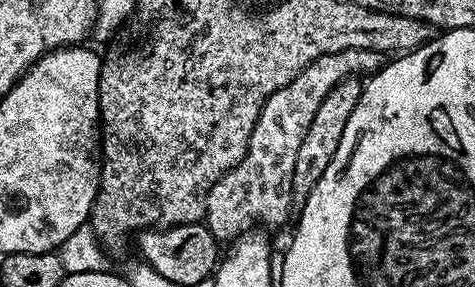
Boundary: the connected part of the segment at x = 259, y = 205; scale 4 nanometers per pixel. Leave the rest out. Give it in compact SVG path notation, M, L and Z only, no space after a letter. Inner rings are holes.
M346 49L345 51L333 51L329 55L321 55L313 63L309 63L309 67L305 67L305 71L301 71L301 75L297 75L297 79L293 79L285 87L281 87L281 91L277 91L273 95L269 95L269 99L264 103L261 115L257 119L257 123L253 127L253 135L249 139L249 147L247 153L241 159L241 163L237 163L232 169L228 169L224 173L220 181L214 182L206 190L207 209L205 216L205 224L211 230L211 234L215 236L215 240L220 243L230 243L235 238L240 237L243 233L252 232L256 227L267 227L263 225L283 225L290 217L293 217L291 207L291 192L293 191L293 167L297 163L297 147L301 147L301 139L305 139L305 131L309 127L309 123L313 123L313 115L317 112L317 107L321 107L321 99L325 99L325 95L329 95L329 91L333 91L333 87L339 82L344 81L347 77L356 75L370 75L380 68L381 55L377 51L369 51L368 49Z

